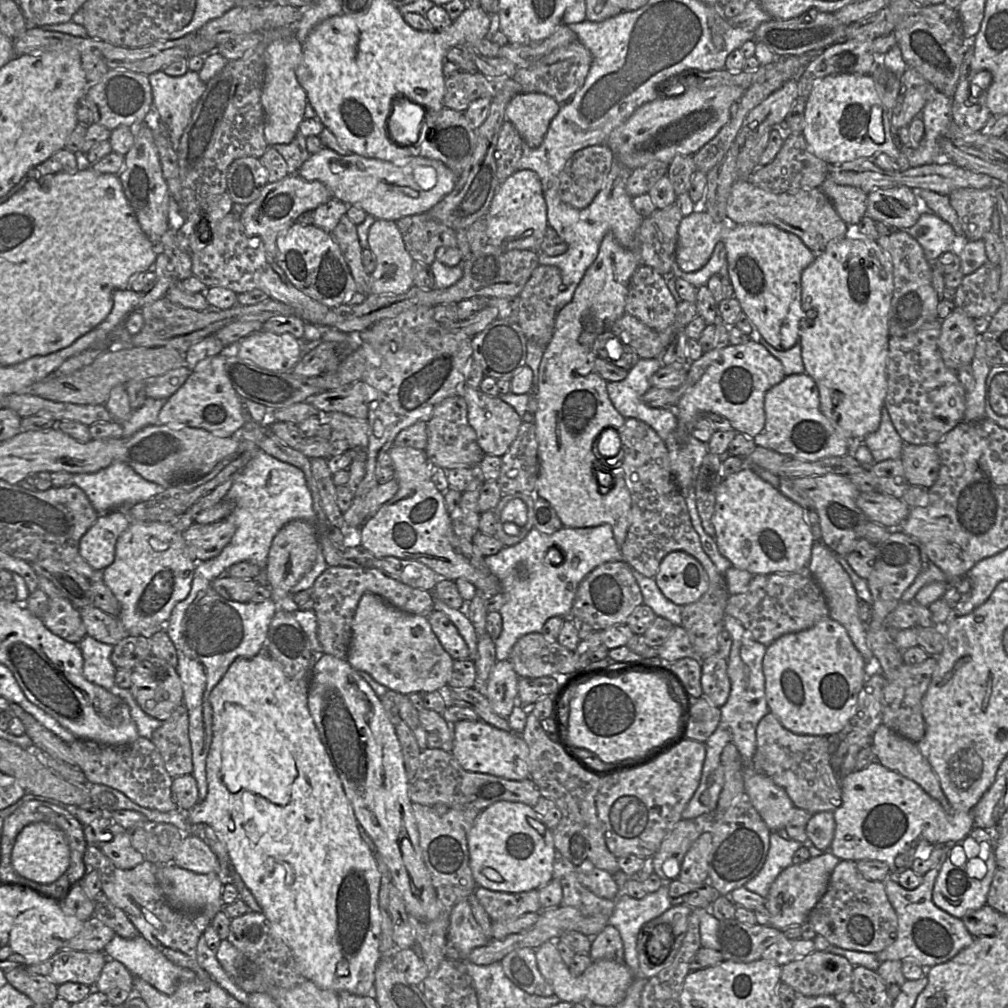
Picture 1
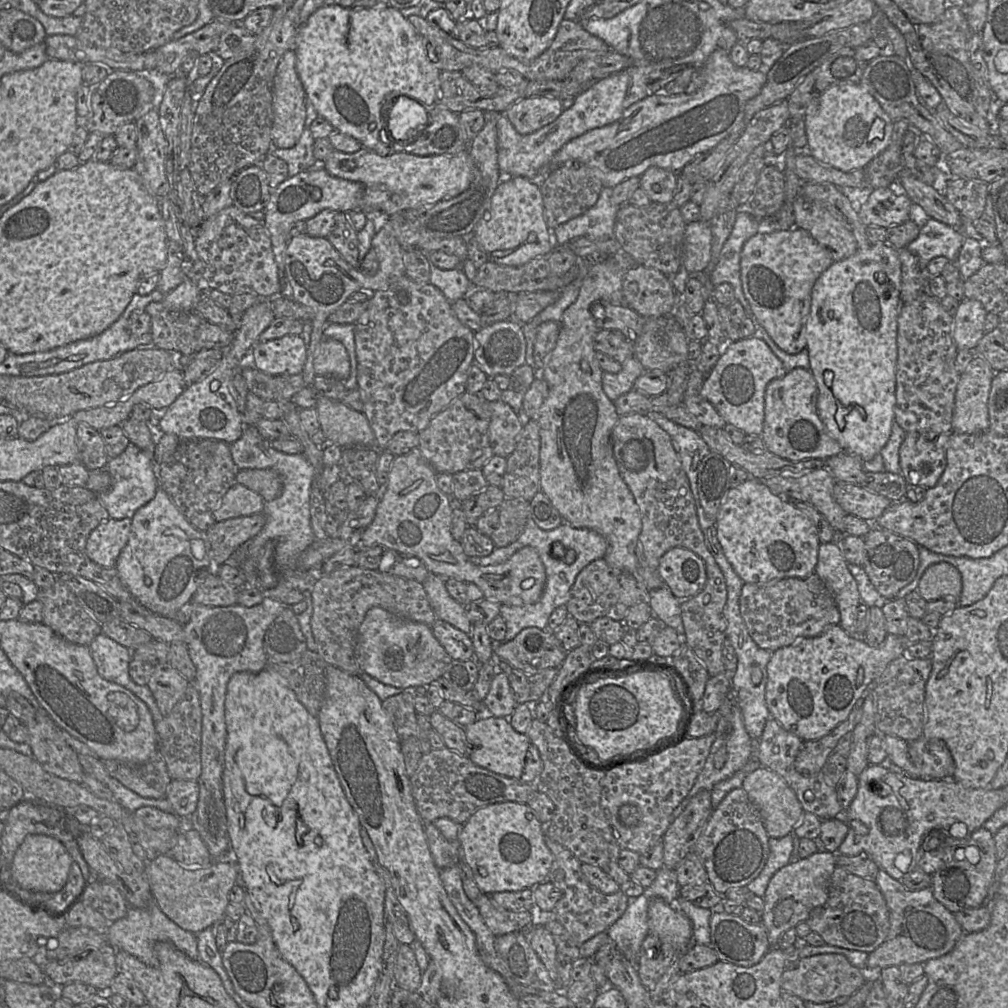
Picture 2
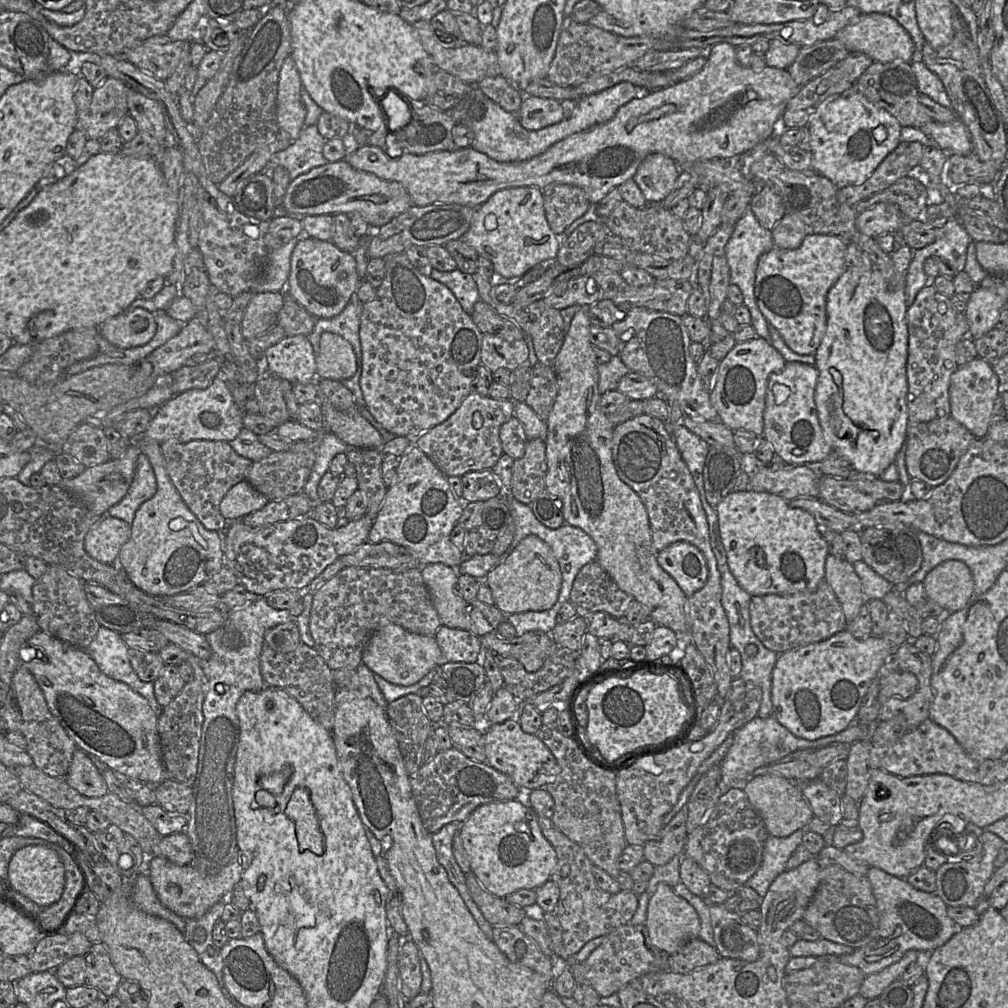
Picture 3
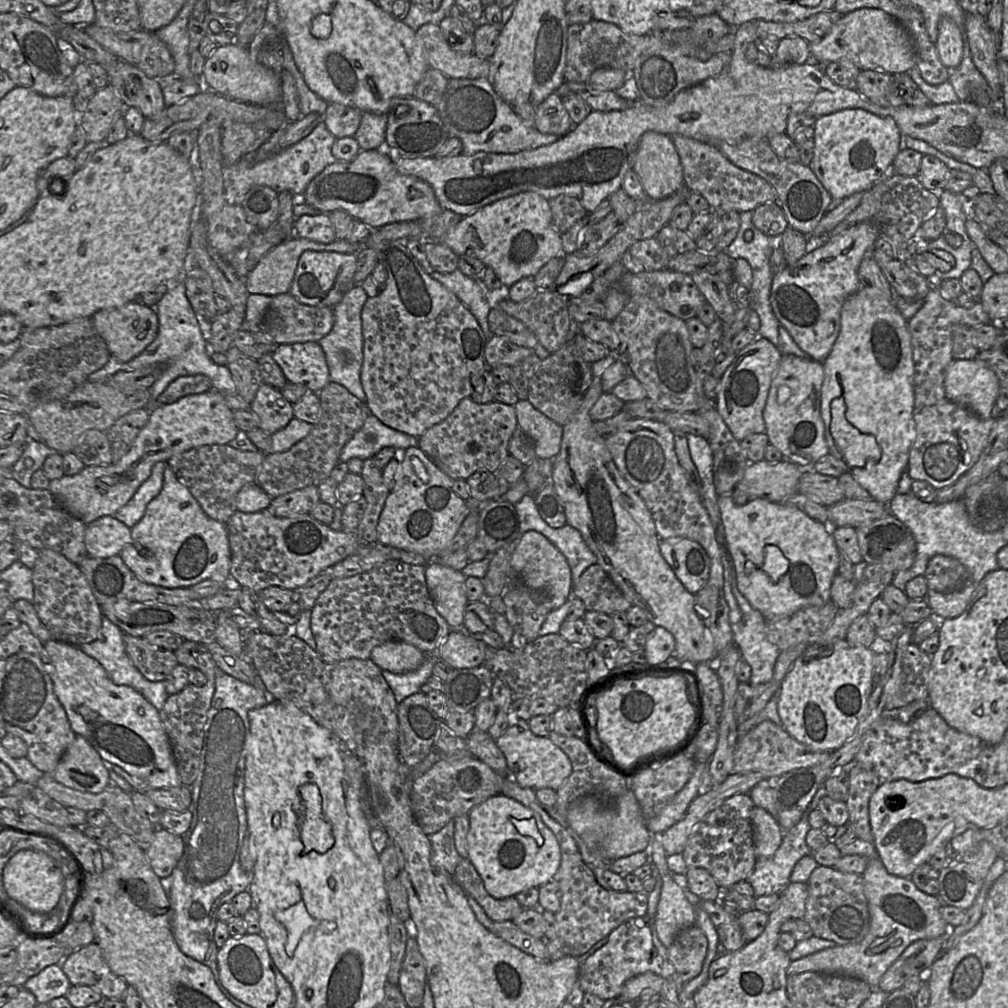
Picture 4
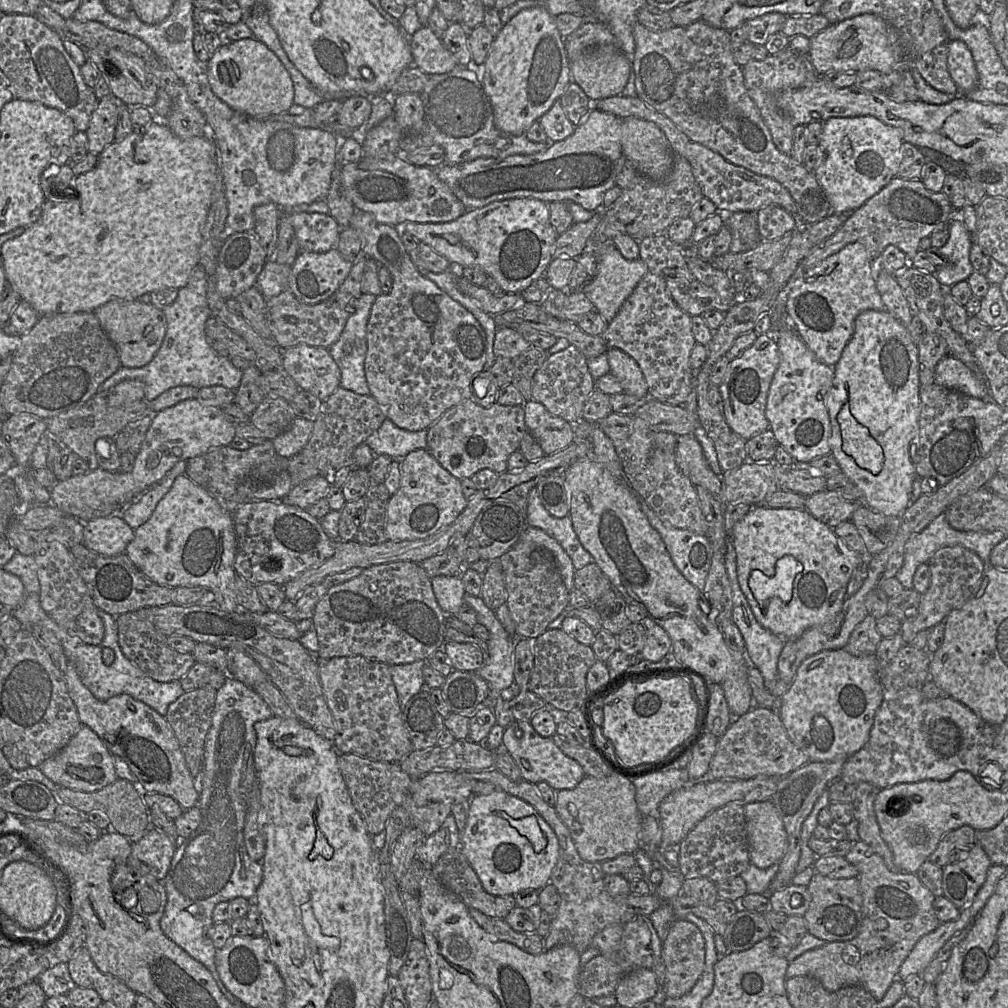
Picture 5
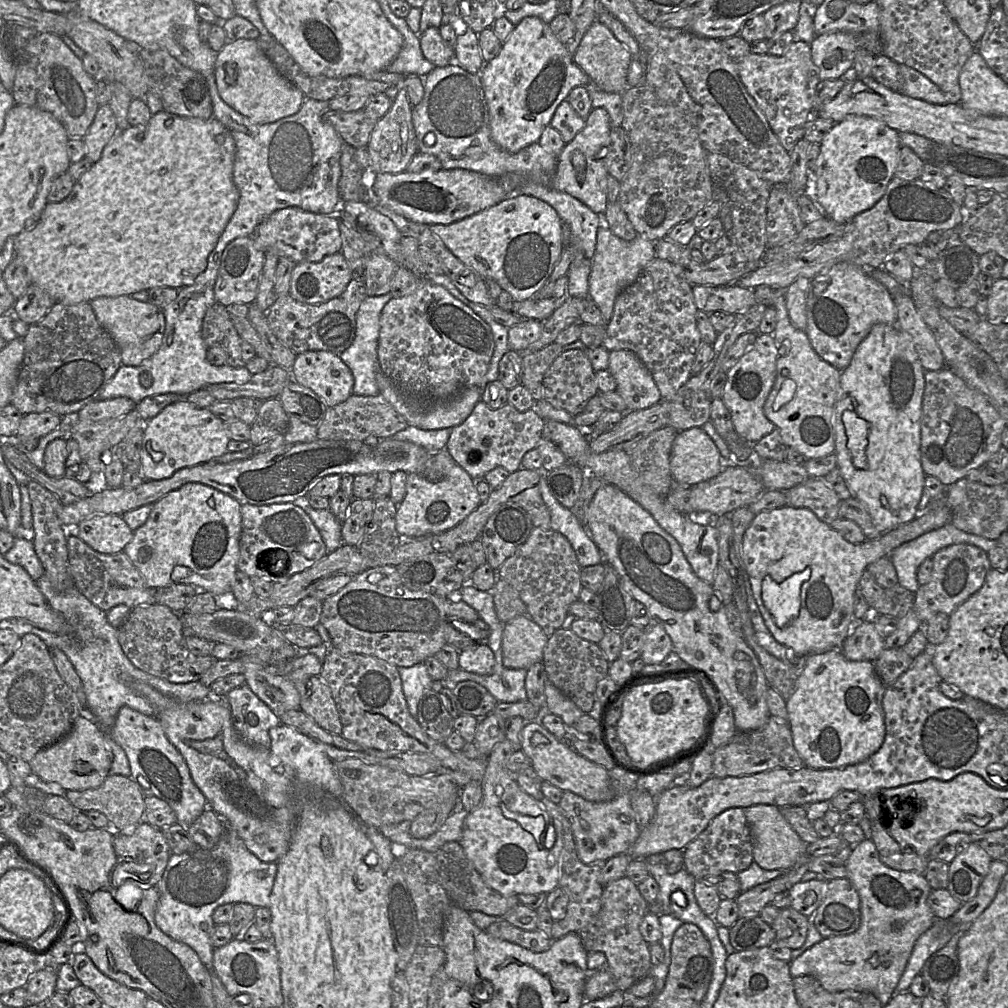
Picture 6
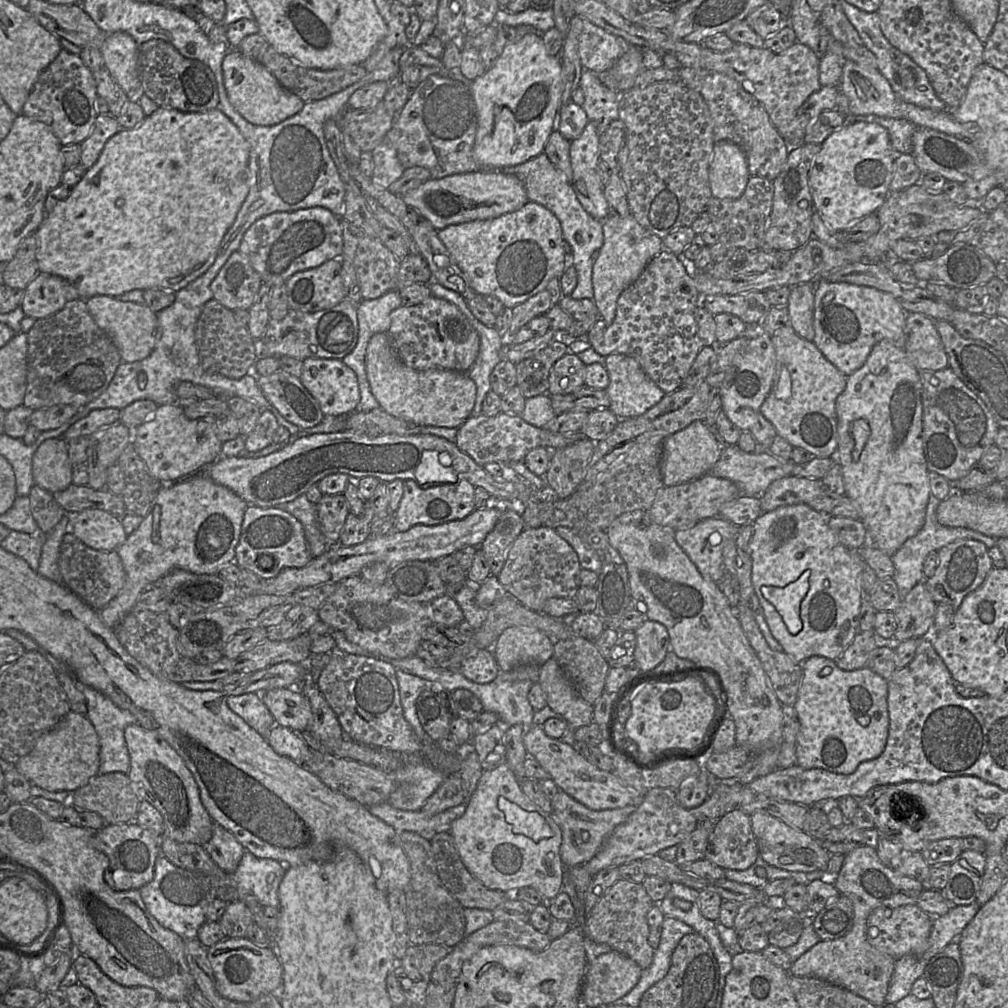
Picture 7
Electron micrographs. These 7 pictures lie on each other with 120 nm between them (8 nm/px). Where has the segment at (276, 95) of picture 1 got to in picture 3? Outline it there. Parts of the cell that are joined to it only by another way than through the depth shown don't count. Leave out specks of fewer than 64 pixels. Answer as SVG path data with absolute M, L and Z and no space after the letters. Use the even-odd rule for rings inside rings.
M292 55L280 70L277 94L277 122L279 131L286 132L292 140L299 138L307 114L301 97L302 82Z

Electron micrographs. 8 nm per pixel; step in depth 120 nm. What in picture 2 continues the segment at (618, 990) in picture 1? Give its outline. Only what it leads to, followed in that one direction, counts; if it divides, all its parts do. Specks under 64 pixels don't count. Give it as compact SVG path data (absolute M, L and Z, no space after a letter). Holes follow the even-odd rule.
M530 926L527 930L523 930L520 932L525 932L525 936L528 939L531 947L536 952L540 960L545 965L546 969L548 970L550 977L554 981L555 984L558 984L558 974L556 968L556 958L557 958L557 946L555 944L553 935L551 932L543 926Z

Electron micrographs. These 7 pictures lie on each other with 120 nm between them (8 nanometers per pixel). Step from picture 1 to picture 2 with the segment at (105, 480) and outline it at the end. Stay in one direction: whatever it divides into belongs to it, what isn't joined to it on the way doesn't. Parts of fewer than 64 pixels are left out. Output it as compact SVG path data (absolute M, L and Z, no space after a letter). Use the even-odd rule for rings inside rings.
M131 442L122 454L109 459L101 469L105 469L110 474L111 486L107 491L97 494L97 497L111 519L131 519L139 508L154 498L158 481L153 471L153 456Z

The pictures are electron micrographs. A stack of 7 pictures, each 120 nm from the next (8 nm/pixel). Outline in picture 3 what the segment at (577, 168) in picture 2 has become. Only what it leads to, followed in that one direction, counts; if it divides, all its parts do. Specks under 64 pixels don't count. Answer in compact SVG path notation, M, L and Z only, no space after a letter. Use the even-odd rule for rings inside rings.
M551 184L543 189L543 195L546 219L558 235L563 234L590 205L585 192L570 184Z

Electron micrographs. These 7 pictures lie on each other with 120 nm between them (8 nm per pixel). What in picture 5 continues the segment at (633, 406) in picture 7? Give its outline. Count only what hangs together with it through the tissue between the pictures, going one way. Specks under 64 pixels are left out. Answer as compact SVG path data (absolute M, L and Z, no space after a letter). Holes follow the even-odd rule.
M609 348L606 354L610 373L620 381L623 393L640 400L648 399L647 383L637 362L617 348Z

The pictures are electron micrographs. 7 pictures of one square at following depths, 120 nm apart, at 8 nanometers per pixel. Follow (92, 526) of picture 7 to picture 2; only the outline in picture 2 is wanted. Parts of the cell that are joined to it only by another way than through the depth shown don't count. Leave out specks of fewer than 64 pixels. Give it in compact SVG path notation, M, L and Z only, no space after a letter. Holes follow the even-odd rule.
M109 518L100 523L88 536L85 553L94 563L104 567L115 567L131 529L131 519Z

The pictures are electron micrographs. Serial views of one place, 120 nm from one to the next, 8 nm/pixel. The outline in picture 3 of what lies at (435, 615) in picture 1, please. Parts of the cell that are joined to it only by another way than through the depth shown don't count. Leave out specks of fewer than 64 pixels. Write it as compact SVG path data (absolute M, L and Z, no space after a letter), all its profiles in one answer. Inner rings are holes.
M441 625L435 634L444 662L477 662L482 656L480 638L470 630Z

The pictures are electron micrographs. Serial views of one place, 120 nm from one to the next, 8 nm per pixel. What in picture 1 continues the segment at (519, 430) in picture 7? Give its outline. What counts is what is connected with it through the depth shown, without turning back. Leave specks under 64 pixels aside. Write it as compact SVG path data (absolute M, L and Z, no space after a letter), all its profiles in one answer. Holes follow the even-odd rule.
M462 396L448 397L434 408L427 423L427 446L424 451L431 465L443 470L463 468L477 471L485 453L479 446L477 435L468 422L467 403Z

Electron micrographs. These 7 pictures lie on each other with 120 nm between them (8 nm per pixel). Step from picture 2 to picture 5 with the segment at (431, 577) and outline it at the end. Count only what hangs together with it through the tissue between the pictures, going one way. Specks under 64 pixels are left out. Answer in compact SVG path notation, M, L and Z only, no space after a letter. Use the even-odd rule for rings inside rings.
M460 575L431 578L432 589L441 609L446 614L456 613L464 602L464 584Z

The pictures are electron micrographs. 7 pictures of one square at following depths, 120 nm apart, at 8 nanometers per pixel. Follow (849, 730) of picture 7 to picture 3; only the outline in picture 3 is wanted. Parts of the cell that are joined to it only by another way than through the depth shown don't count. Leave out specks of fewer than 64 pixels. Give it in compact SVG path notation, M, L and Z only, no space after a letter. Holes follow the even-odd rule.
M846 629L831 637L778 654L771 675L773 716L793 735L813 741L837 734L855 720L870 682L878 675L896 647L884 637L853 637Z

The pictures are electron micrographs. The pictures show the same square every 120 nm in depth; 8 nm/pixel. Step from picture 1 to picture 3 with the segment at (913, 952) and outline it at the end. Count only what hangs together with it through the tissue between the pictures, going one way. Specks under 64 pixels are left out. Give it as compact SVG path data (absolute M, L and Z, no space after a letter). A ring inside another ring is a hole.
M870 867L869 879L879 913L876 936L852 953L842 955L841 963L855 966L865 976L877 973L898 962L909 950L930 953L944 945L959 929L947 913L948 906L935 894L926 893L910 885L906 879L892 876L883 870Z

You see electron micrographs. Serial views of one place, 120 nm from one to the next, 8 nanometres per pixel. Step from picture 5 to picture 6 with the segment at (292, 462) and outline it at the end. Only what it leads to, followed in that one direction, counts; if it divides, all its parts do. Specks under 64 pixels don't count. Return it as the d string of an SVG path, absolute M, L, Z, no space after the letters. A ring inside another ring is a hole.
M352 394L344 402L327 408L324 418L317 426L317 438L321 440L363 441L370 435L381 439L392 437L408 424L381 394L357 396Z

